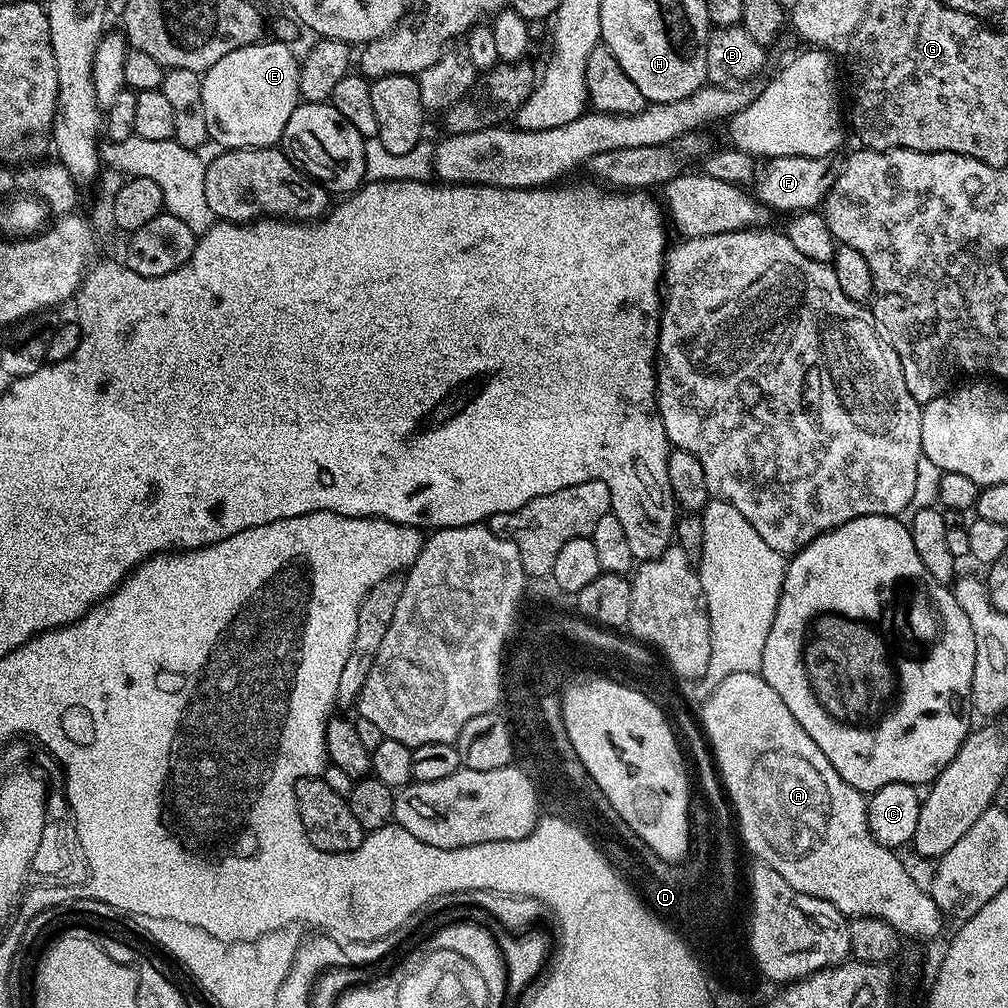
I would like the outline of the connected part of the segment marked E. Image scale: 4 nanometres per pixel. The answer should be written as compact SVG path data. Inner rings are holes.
M269 39L268 44L265 42L257 42L250 46L242 46L238 50L230 50L230 54L226 54L226 58L218 58L218 62L214 62L214 66L210 66L202 73L202 106L206 109L206 130L208 131L209 141L221 149L230 148L270 148L279 145L284 138L286 130L286 122L290 122L290 114L294 114L296 105L301 103L300 99L300 60L298 56L292 53L293 49L286 44L280 44L274 39Z

